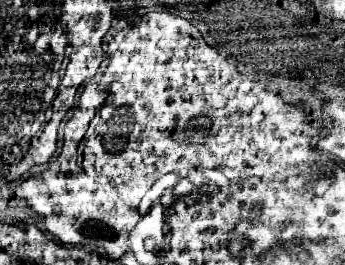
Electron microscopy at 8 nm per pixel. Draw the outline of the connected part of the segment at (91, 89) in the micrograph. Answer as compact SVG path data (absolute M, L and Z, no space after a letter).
M95 83L85 85L81 92L78 105L74 108L78 108L78 106L100 106L102 102L98 102L100 98L98 98L98 90L96 88Z

